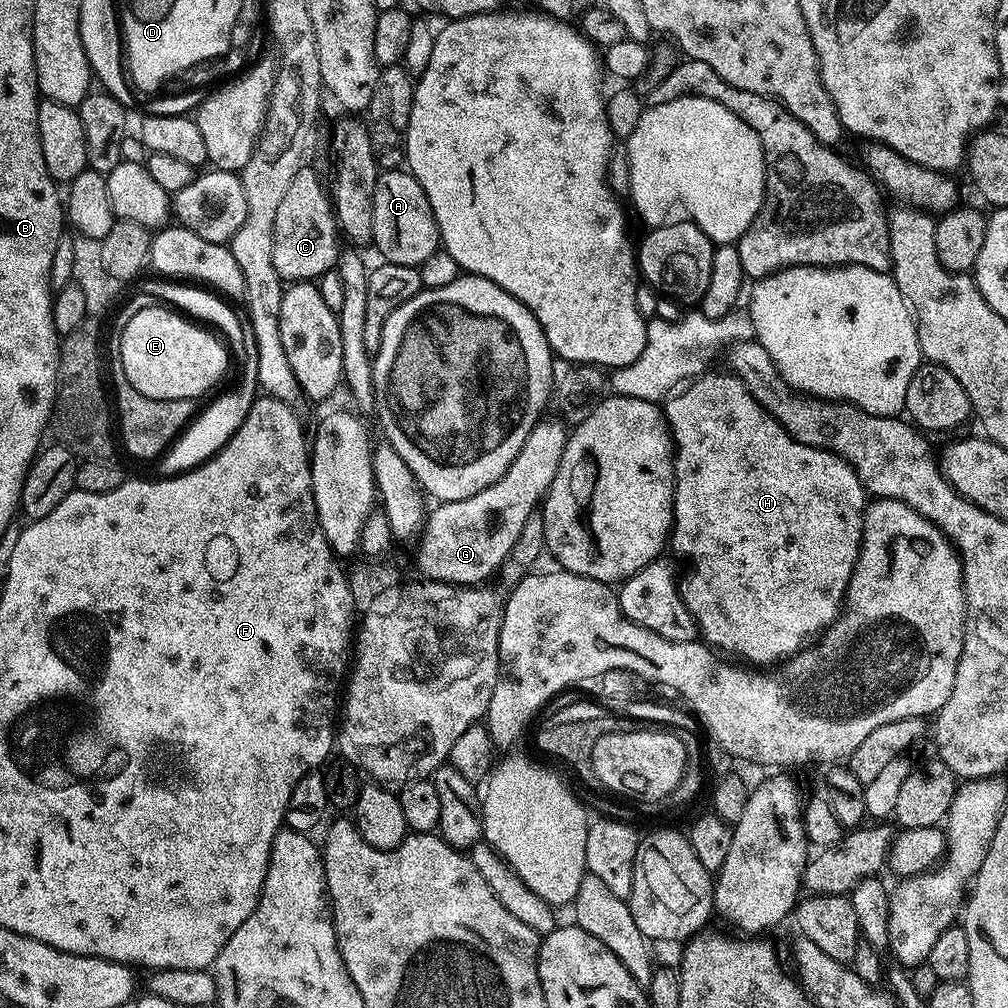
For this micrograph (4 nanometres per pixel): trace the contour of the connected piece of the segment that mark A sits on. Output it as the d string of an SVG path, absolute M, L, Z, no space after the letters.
M381 171L374 186L374 230L372 244L390 264L417 267L430 254L441 247L440 231L434 218L434 210L422 190L422 186L412 177L411 172Z

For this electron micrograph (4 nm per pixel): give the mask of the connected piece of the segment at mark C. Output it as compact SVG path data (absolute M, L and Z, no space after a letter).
M311 166L302 167L298 174L294 174L290 187L286 189L282 203L278 206L278 215L274 217L274 270L278 270L281 281L284 282L316 282L335 269L341 251L342 240L338 235L336 213L332 211L329 189L323 186Z

